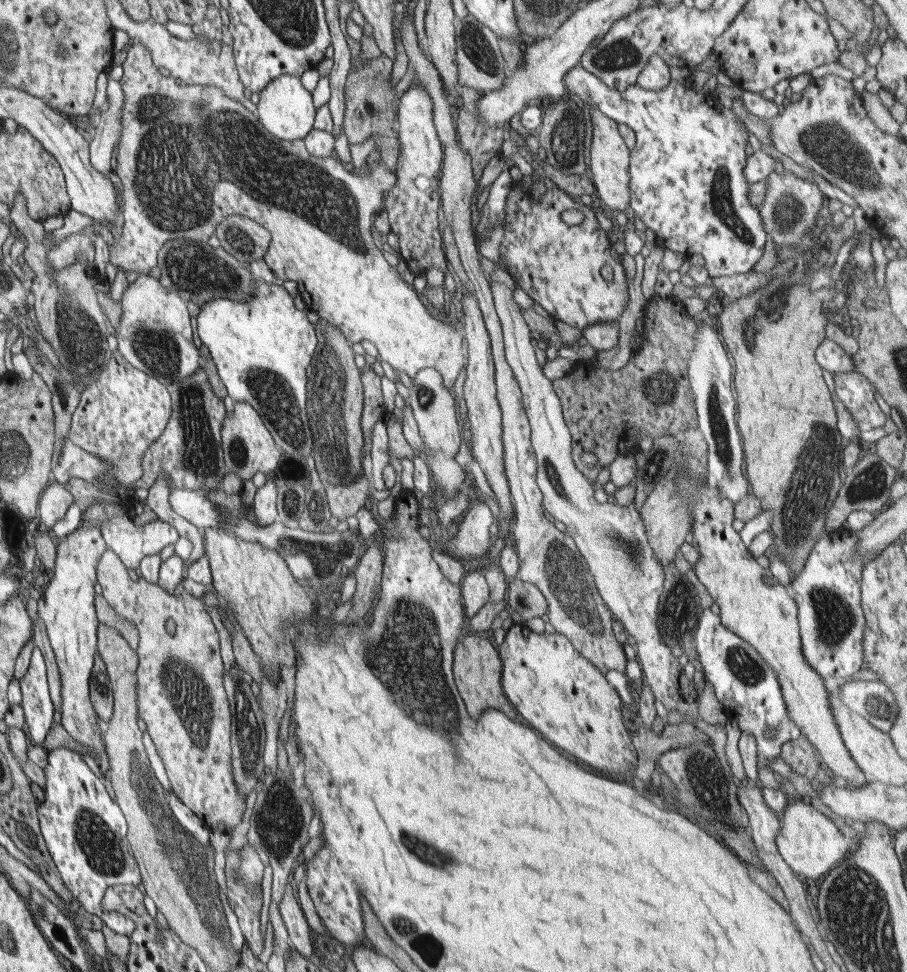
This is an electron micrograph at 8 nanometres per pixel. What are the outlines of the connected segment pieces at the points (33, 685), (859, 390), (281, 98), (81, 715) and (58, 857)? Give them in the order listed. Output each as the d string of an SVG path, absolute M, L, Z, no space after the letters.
M34 647L29 667L19 680L22 692L21 708L28 724L31 744L42 745L57 714L51 702L46 680L46 659L43 651Z
M856 371L834 373L834 384L838 398L852 413L861 431L880 428L886 424L886 414L874 399L869 380Z
M281 75L272 80L261 92L257 118L268 133L284 141L303 141L313 130L317 109L312 104L312 94L302 86L300 77Z
M78 525L70 534L66 535L57 544L57 556L55 568L52 572L51 581L49 582L43 598L37 604L37 615L44 621L44 627L47 629L48 640L51 642L54 654L57 658L58 668L60 671L60 680L62 681L62 707L60 707L61 724L64 730L80 744L88 746L95 750L99 757L93 757L100 767L103 775L107 778L111 769L109 758L103 746L103 736L100 726L96 724L96 713L94 704L91 703L90 682L92 668L94 668L94 658L98 649L97 632L98 618L96 616L96 608L94 607L94 597L96 596L96 565L100 557L107 552L107 542L103 532L96 525Z
M59 747L47 757L48 765L44 770L46 775L45 799L44 804L38 806L38 816L40 816L40 828L42 828L42 836L48 852L50 852L50 856L52 856L60 872L66 888L80 902L82 909L99 916L104 924L108 925L114 932L129 937L135 929L134 921L120 911L108 910L104 903L105 892L112 886L138 886L142 883L138 863L132 856L129 840L126 840L126 834L128 834L126 816L122 816L119 803L114 802L108 796L104 784L92 774L92 770L88 768L88 764L82 760L78 753L74 753L71 749Z

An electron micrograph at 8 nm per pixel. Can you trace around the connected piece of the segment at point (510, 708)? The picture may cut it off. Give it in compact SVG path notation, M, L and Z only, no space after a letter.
M465 633L457 642L453 662L453 675L459 694L472 718L480 718L489 708L501 710L508 718L517 721L518 711L502 690L503 664L496 644L487 634Z

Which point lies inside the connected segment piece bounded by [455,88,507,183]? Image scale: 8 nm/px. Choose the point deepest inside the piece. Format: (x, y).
(480, 143)

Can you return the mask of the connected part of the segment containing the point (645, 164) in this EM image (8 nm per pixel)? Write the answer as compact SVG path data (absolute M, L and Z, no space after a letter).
M580 64L576 65L572 70L568 71L568 75L564 77L564 84L566 84L567 93L580 98L586 104L594 108L598 108L605 116L614 120L618 124L624 124L634 131L636 142L635 146L630 151L630 168L629 170L629 185L630 185L630 202L628 208L630 214L636 214L640 220L650 230L654 231L657 235L657 244L665 248L669 246L670 250L680 252L686 256L690 254L702 254L705 260L705 268L708 270L710 277L719 276L732 276L735 274L746 274L752 271L754 264L762 258L764 254L764 246L766 246L766 238L768 234L764 230L764 222L760 218L760 208L752 206L749 201L749 188L750 184L744 176L744 167L746 167L746 145L748 144L748 130L744 122L734 113L734 110L726 110L719 102L716 94L704 94L703 90L694 90L684 84L684 82L676 82L671 79L670 84L664 90L652 92L652 90L644 90L637 84L631 85L627 92L618 92L618 90L610 90L604 82L588 73Z

